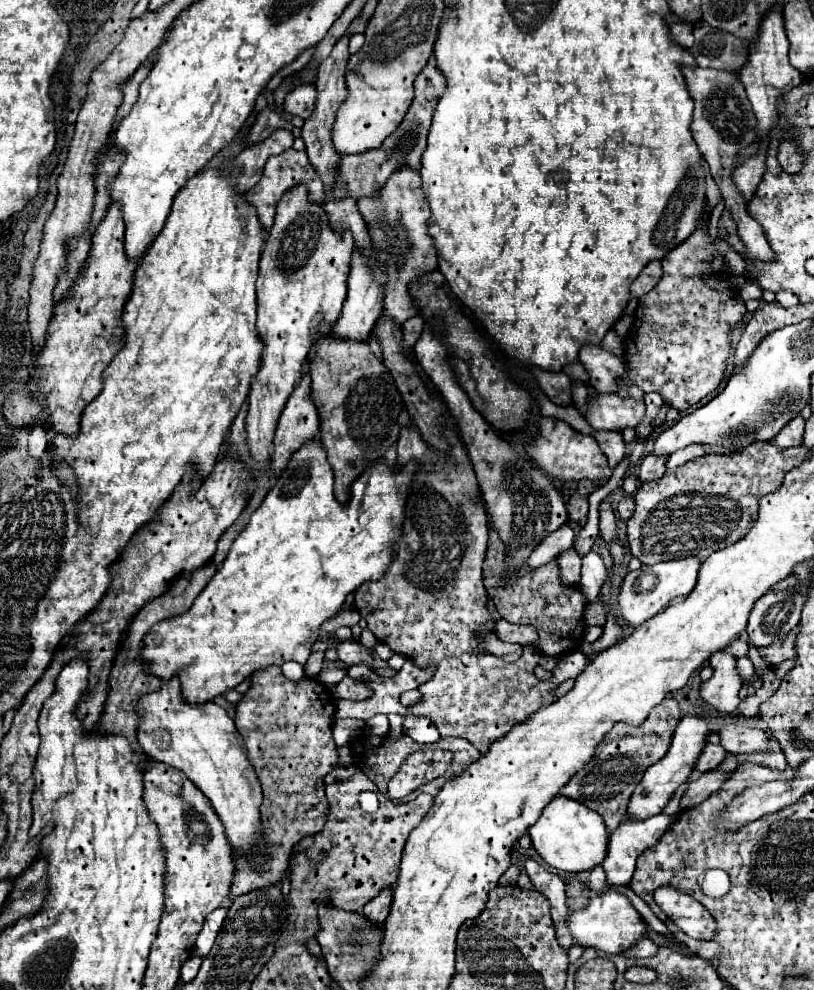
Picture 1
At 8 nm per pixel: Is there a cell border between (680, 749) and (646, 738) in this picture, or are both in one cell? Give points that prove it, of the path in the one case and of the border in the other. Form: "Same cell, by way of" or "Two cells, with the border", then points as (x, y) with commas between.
Two cells, with the border (626, 815), (633, 790), (643, 779), (645, 770), (665, 757), (680, 720)

